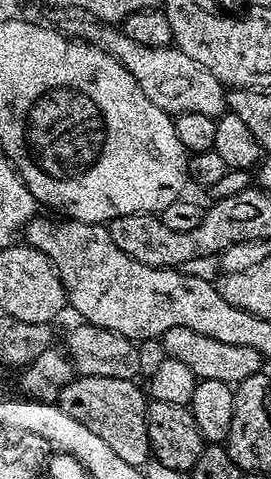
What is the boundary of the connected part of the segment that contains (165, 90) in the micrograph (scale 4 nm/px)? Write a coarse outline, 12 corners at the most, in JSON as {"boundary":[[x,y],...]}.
{"boundary":[[70,18],[171,117],[226,111],[227,88],[188,53]]}

